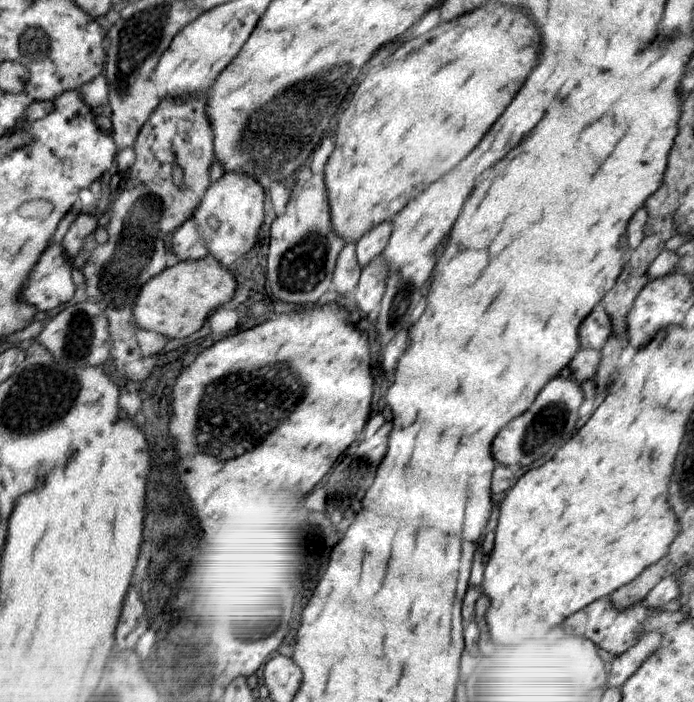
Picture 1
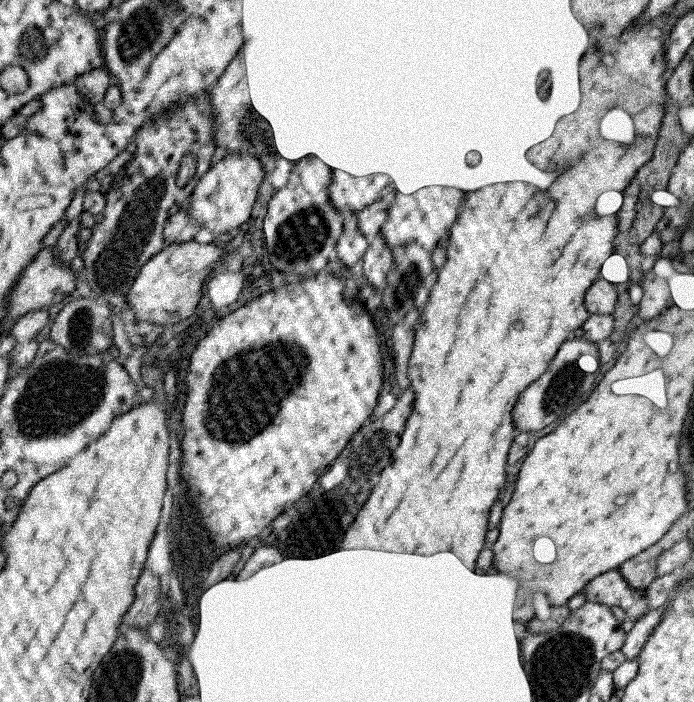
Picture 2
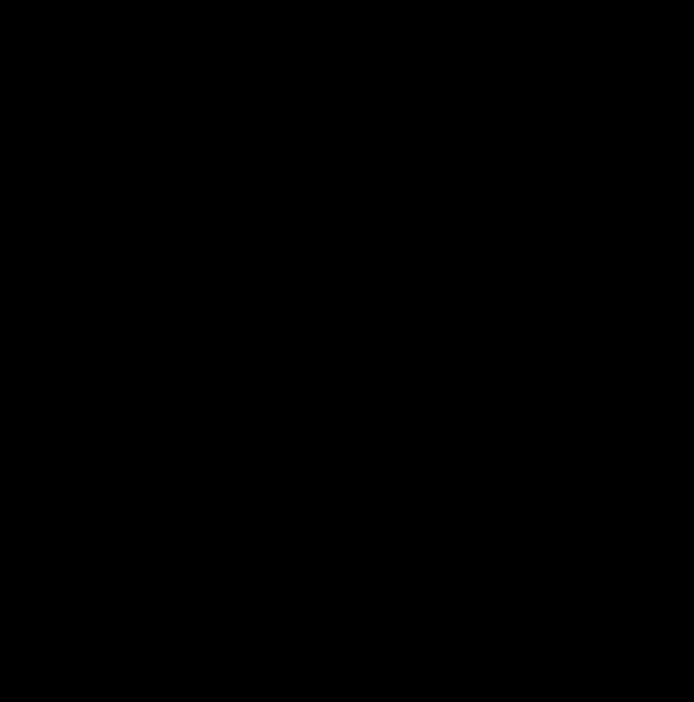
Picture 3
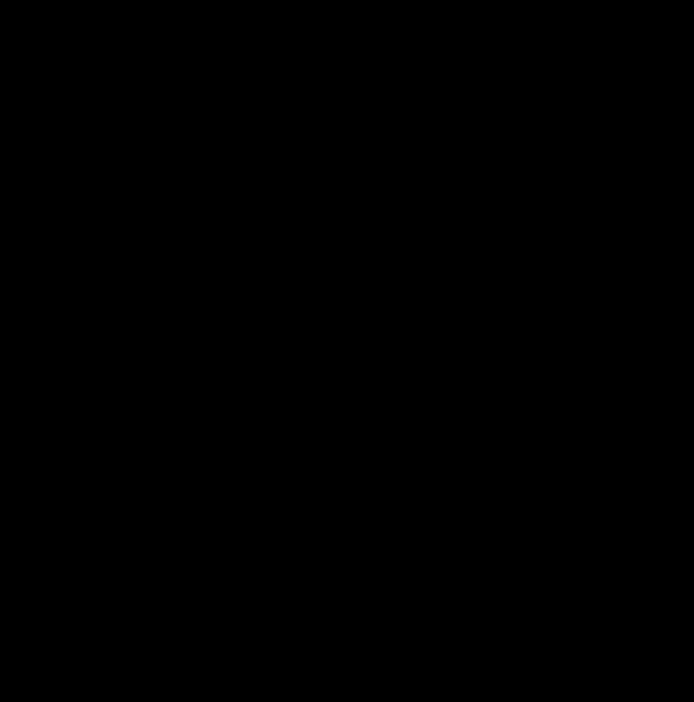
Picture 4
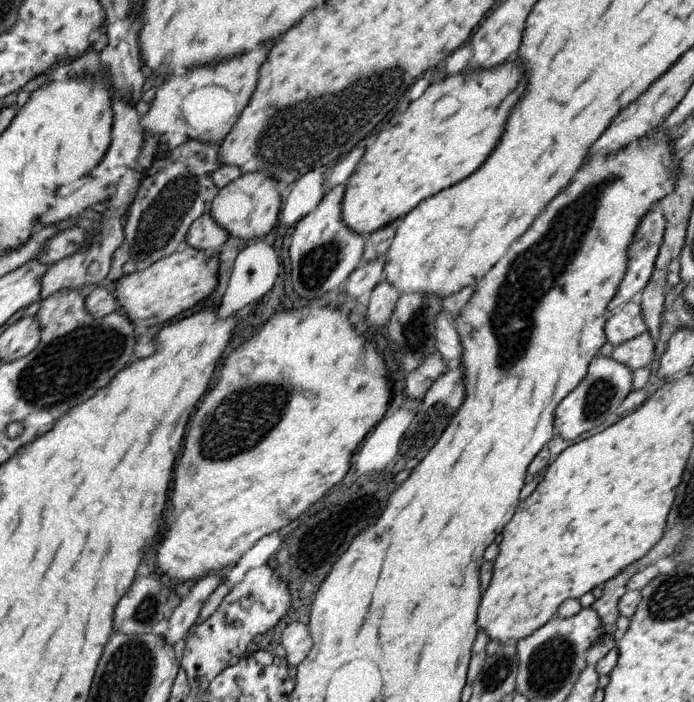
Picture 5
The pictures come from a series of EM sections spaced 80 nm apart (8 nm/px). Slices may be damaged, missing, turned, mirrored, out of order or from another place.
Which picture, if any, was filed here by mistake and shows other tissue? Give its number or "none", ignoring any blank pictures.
none

